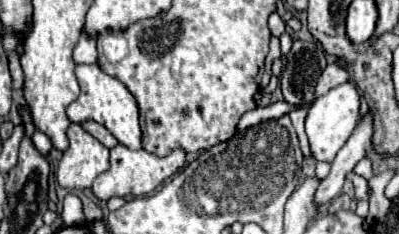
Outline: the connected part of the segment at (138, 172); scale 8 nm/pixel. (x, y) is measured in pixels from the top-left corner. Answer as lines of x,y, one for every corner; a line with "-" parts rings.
115,145
111,149
111,167
95,179
93,193
105,201
111,197
125,197
125,199
143,197
143,195
149,195
153,189
157,189
165,179
169,179
171,175
181,171
183,165
185,165
183,149
175,149
165,157
155,157
153,153
147,153
145,149
131,151
125,145

